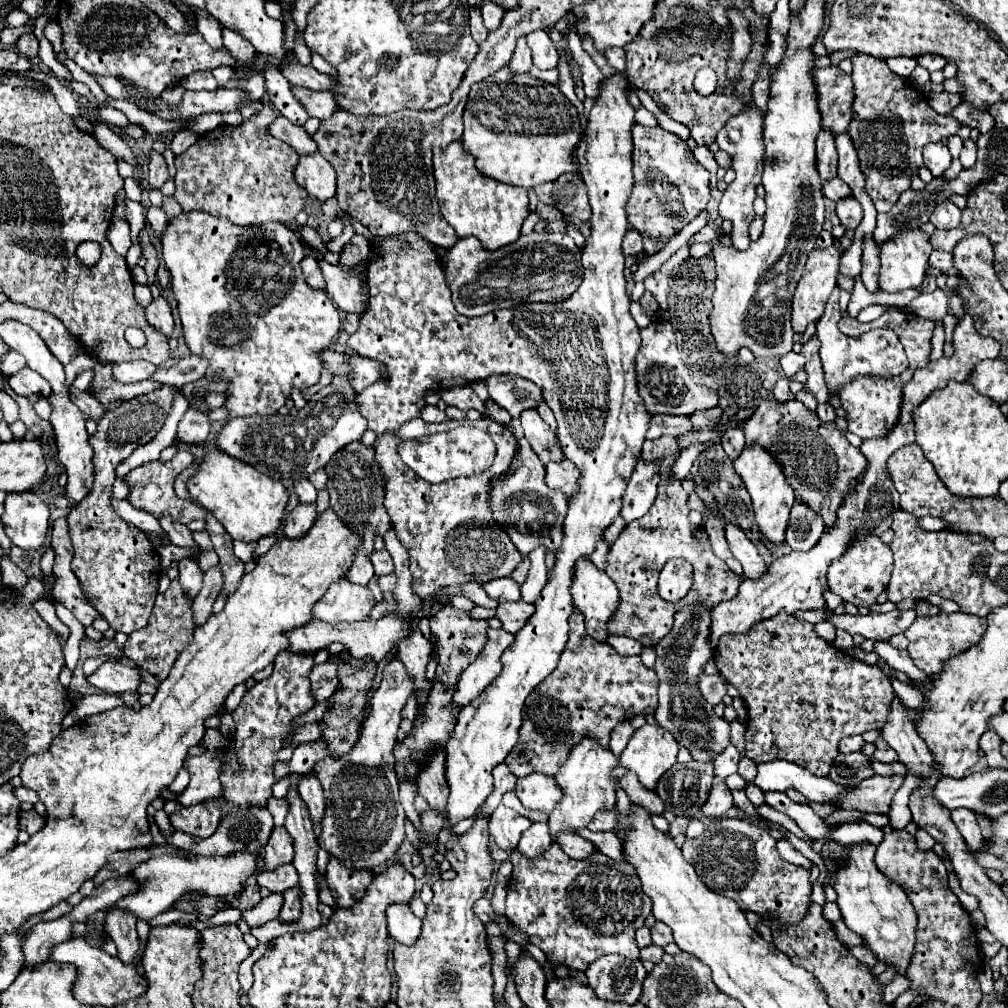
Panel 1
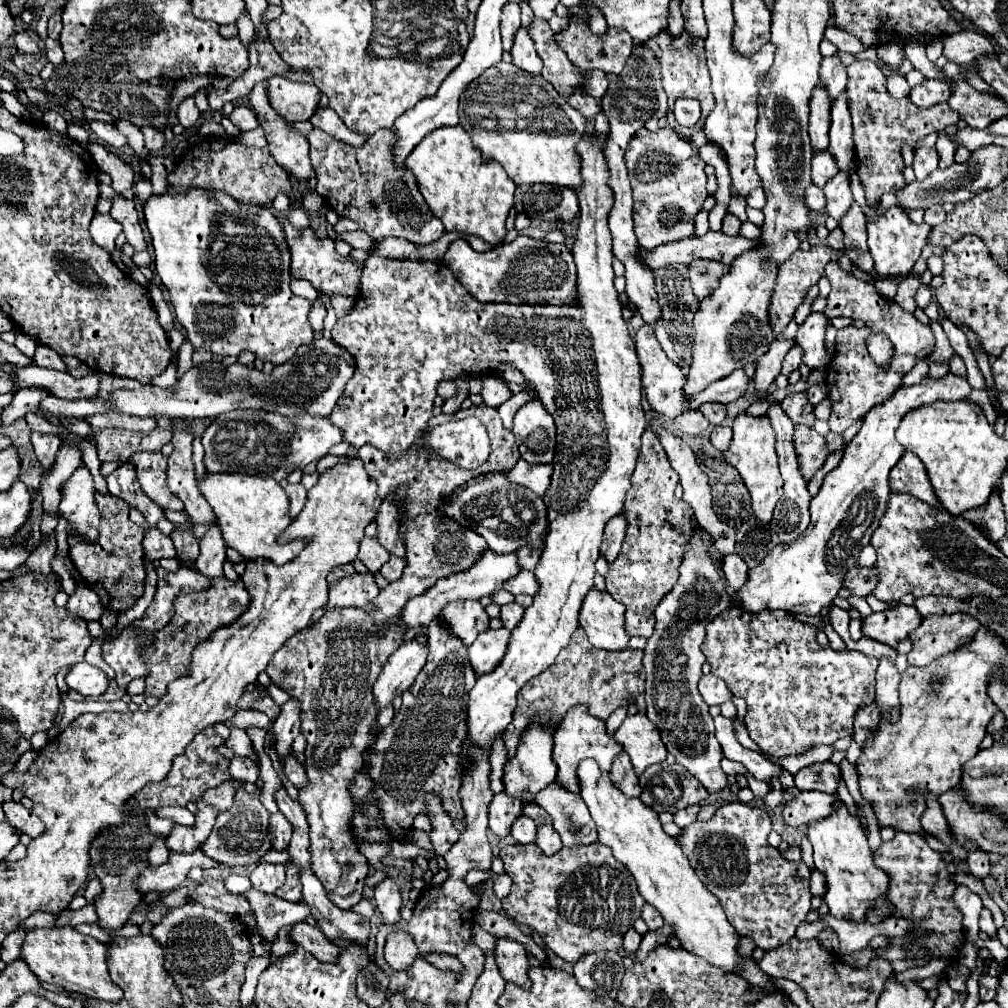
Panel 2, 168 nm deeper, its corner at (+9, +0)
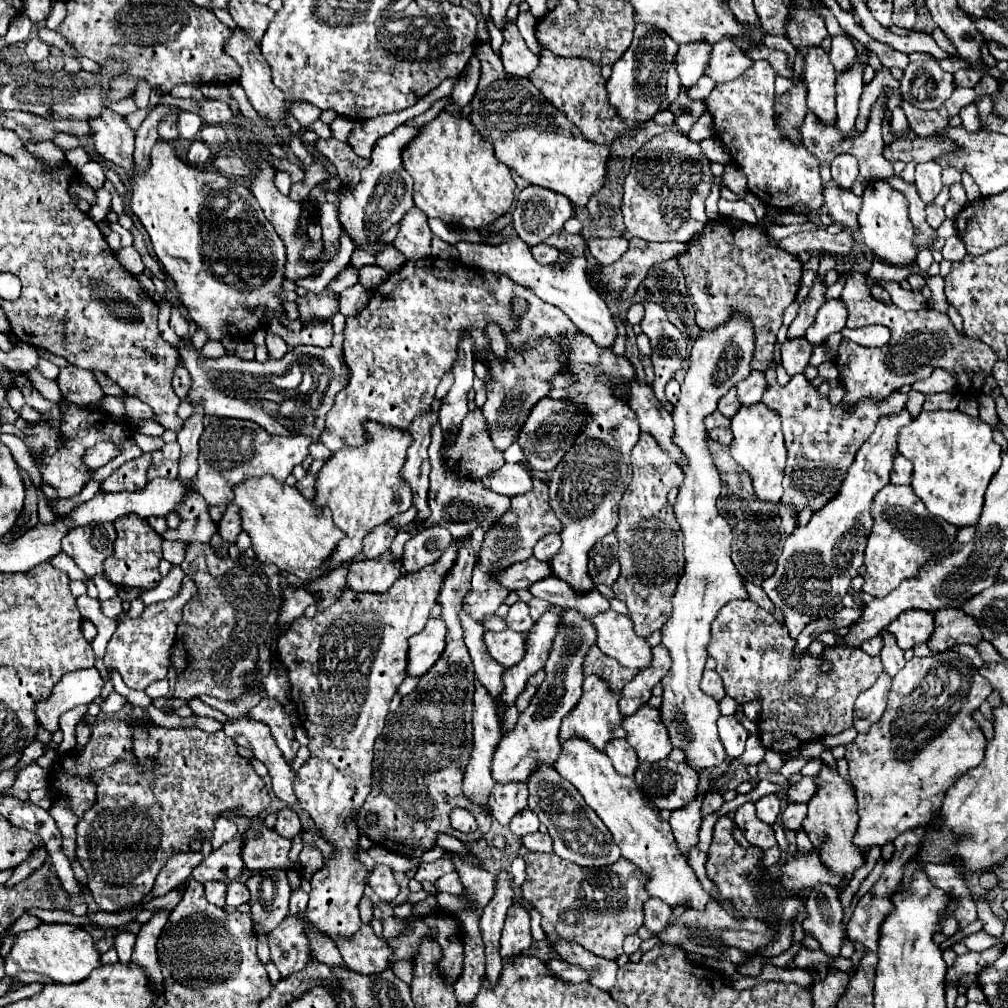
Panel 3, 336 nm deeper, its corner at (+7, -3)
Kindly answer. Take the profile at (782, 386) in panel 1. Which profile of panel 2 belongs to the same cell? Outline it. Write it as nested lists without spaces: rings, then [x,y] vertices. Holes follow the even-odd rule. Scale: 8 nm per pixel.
[[[772,403],[766,415],[768,415],[768,419],[770,419],[772,427],[774,427],[774,433],[776,433],[776,453],[780,457],[780,473],[782,473],[782,479],[784,479],[784,495],[778,501],[778,507],[774,509],[770,529],[778,535],[780,543],[790,543],[798,535],[802,535],[804,529],[810,523],[810,507],[808,505],[810,505],[812,497],[810,497],[810,493],[806,489],[806,481],[802,479],[802,475],[798,471],[798,459],[796,459],[794,447],[792,447],[792,427],[794,427],[794,423],[790,421],[790,417],[786,417],[780,403]]]

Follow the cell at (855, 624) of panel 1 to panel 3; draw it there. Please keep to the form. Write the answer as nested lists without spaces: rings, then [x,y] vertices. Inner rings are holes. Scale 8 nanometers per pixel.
[[[908,610],[896,618],[896,622],[886,626],[888,632],[896,636],[896,642],[902,650],[914,648],[920,642],[926,642],[934,632],[934,616],[924,614],[924,610]]]

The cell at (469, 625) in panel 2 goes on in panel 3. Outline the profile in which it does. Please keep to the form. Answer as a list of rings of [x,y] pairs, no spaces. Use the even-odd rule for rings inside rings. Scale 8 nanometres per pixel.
[[[532,478],[532,490],[520,496],[510,498],[510,508],[490,526],[490,530],[484,536],[480,558],[474,566],[474,576],[472,576],[472,588],[466,594],[464,608],[478,620],[482,622],[484,616],[494,614],[498,606],[506,600],[506,596],[512,592],[500,582],[496,582],[496,574],[510,568],[512,564],[524,562],[526,558],[532,556],[534,544],[546,536],[546,534],[558,534],[562,530],[562,522],[556,518],[554,510],[550,508],[548,502],[548,484]]]

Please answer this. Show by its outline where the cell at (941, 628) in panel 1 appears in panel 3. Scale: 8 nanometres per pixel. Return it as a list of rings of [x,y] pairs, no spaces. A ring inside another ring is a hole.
[[[956,608],[938,610],[934,614],[934,622],[936,622],[936,630],[928,640],[928,646],[932,646],[934,654],[942,650],[950,650],[954,644],[976,646],[976,642],[982,640],[976,618],[966,614],[964,610],[956,610]]]

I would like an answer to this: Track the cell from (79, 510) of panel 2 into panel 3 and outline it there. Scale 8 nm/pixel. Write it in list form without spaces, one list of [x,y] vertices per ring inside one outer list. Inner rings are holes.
[[[114,524],[84,526],[84,530],[72,530],[62,542],[62,550],[88,574],[104,572],[104,560],[114,554],[116,530]]]

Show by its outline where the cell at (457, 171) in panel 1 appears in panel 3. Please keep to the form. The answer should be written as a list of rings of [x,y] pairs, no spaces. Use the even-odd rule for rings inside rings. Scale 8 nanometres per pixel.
[[[440,112],[432,122],[422,126],[420,132],[406,144],[406,148],[402,150],[402,164],[404,170],[414,178],[416,206],[428,218],[440,218],[446,224],[478,230],[504,216],[512,206],[516,184],[510,176],[510,168],[494,156],[494,146],[486,142],[486,138],[464,116],[448,116]]]

